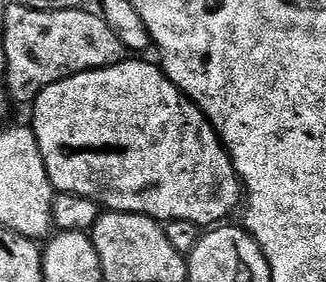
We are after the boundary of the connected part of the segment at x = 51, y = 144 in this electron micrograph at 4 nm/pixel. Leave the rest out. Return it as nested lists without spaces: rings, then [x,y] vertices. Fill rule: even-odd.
[[[129,57],[126,58],[125,62],[117,63],[114,67],[84,71],[78,75],[67,77],[63,81],[59,81],[38,93],[37,98],[31,104],[31,110],[33,110],[31,126],[35,137],[39,141],[39,149],[43,153],[43,161],[47,165],[49,180],[53,182],[53,186],[58,192],[87,197],[91,201],[98,203],[105,211],[126,211],[132,215],[146,215],[165,223],[191,221],[202,229],[224,224],[228,220],[225,218],[236,207],[238,210],[243,203],[241,180],[237,178],[237,170],[233,168],[229,152],[221,144],[221,139],[217,136],[217,130],[210,125],[204,113],[166,77],[160,66],[156,62],[144,63],[141,59],[144,58]]]

